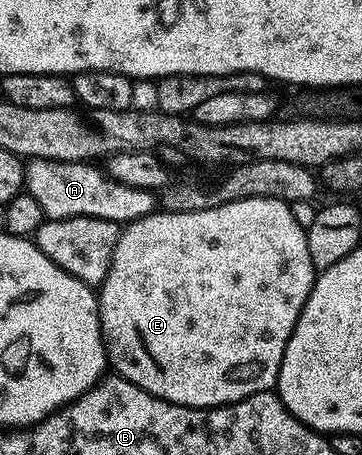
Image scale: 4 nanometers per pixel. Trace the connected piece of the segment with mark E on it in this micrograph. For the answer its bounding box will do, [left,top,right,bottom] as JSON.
[97,197,315,409]

